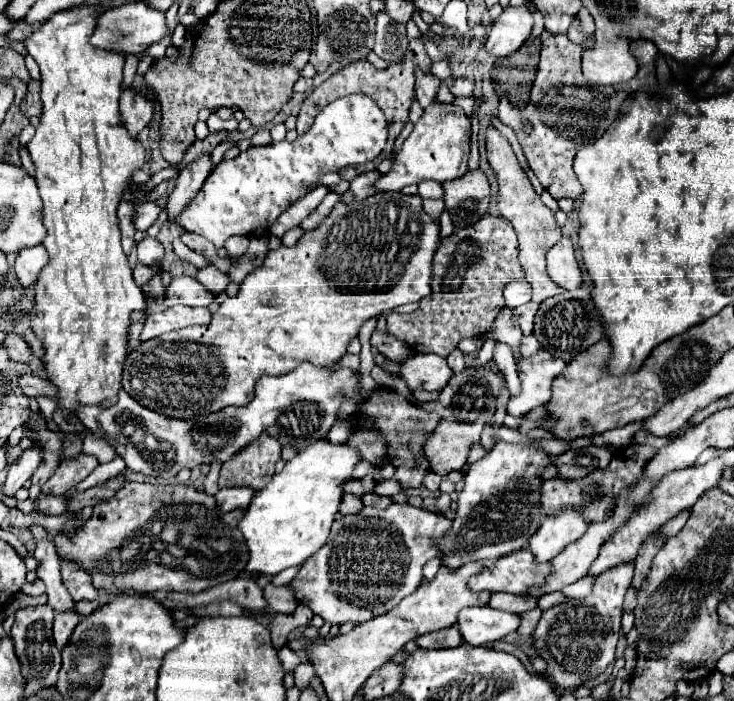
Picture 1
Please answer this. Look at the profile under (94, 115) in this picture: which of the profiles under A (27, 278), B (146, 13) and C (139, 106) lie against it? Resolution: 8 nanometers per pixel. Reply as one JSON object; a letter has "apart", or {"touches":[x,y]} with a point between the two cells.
{"A":{"touches":[44,265]},"B":{"touches":[100,47]},"C":{"touches":[122,122]}}

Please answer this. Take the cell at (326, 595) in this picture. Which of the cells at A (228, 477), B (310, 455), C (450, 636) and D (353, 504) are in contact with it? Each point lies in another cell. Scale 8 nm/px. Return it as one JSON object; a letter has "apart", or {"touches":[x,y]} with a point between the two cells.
{"A":"apart","B":{"touches":[321,546]},"C":"apart","D":{"touches":[354,513]}}

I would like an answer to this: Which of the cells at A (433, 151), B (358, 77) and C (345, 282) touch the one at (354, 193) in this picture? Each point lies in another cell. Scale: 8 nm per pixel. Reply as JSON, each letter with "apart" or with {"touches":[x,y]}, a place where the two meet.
{"A":{"touches":[375,181]},"B":{"touches":[362,173]},"C":{"touches":[358,201]}}

